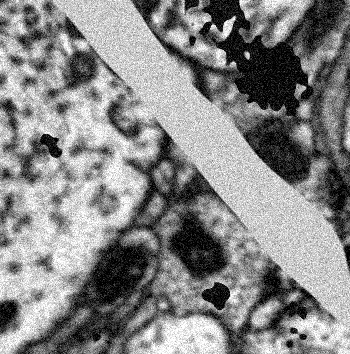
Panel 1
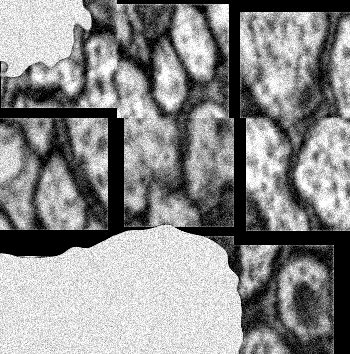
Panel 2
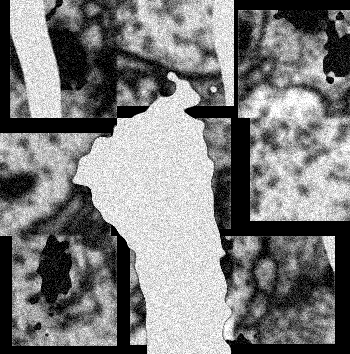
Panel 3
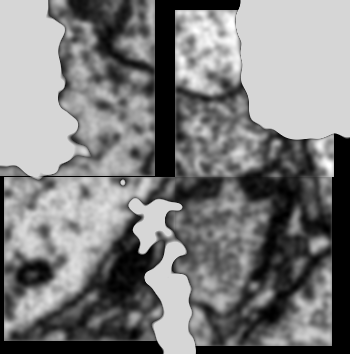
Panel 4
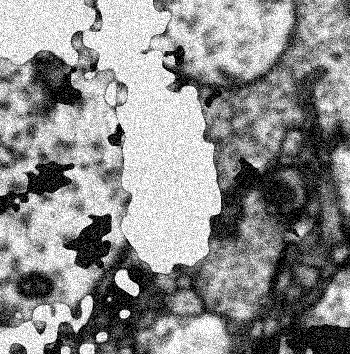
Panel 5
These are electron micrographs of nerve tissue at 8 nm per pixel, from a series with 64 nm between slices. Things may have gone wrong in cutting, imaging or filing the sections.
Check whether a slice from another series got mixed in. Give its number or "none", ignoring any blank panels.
2

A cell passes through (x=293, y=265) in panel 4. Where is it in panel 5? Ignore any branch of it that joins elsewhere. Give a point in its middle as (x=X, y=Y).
(x=307, y=277)

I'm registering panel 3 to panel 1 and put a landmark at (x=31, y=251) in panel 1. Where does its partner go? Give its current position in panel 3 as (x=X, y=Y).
(x=279, y=213)

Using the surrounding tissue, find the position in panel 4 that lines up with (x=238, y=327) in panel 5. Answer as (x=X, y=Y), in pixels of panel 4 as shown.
(x=220, y=318)

